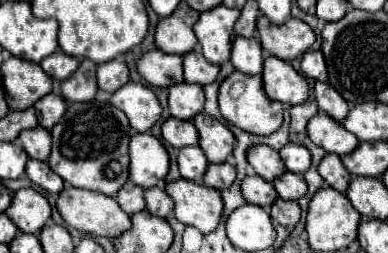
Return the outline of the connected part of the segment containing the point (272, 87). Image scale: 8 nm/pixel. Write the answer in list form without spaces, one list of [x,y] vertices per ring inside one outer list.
[[[267,58],[263,64],[263,88],[269,98],[283,104],[303,104],[309,98],[307,80],[281,58]]]

